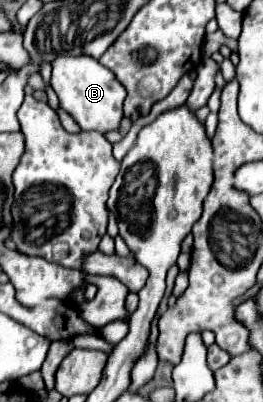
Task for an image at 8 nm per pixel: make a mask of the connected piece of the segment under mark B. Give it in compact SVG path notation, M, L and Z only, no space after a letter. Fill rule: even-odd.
M87 55L57 57L57 61L53 61L51 87L59 97L59 105L77 121L83 131L99 131L103 135L109 131L119 131L127 91L117 81L117 77L97 59Z

